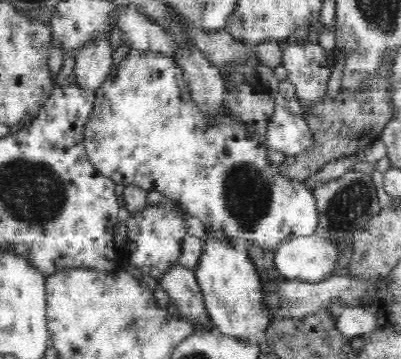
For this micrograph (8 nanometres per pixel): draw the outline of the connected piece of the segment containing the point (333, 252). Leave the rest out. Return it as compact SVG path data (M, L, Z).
M318 234L284 240L274 253L276 271L287 280L318 283L328 279L338 266L338 248L332 240Z

